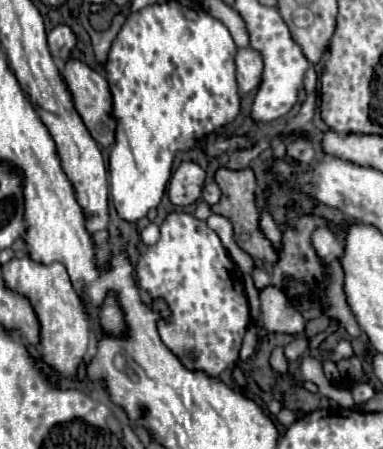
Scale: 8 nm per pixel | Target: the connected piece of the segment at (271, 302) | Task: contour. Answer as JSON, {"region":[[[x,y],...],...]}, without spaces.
{"region":[[[267,287],[261,291],[261,321],[267,331],[297,335],[305,327],[303,315],[289,303],[281,289]]]}

